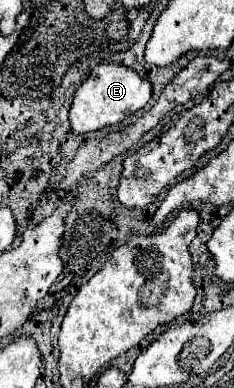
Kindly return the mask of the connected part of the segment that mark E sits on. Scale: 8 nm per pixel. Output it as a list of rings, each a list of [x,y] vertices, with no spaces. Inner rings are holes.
[[[98,64],[88,80],[76,90],[70,106],[70,124],[76,134],[88,134],[106,126],[124,122],[128,116],[142,110],[152,96],[150,82],[142,80],[132,68],[120,64]]]

